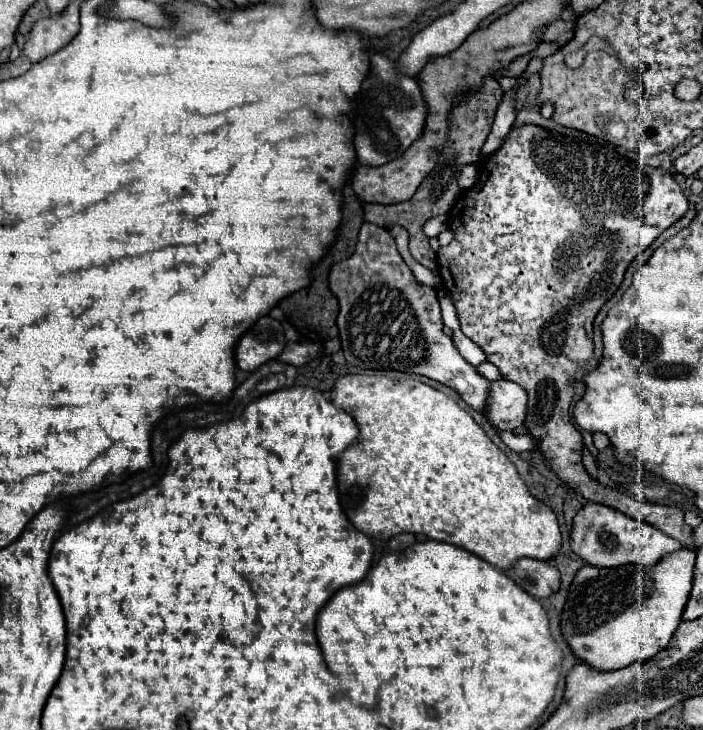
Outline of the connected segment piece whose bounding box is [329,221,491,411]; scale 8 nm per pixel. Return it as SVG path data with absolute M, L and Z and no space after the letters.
M367 221L361 225L353 255L331 267L329 287L339 301L337 327L347 363L361 369L393 369L425 375L455 389L475 411L487 407L491 381L477 367L469 365L453 339L443 333L435 289L415 281L413 271L403 261L395 239L385 227Z

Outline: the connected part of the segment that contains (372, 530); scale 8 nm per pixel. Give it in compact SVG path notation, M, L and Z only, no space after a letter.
M346 374L335 383L331 401L333 401L333 405L341 407L343 411L349 411L349 415L353 415L359 425L359 437L355 439L355 443L351 447L347 447L341 453L339 469L337 469L337 483L339 483L339 499L341 499L341 507L345 511L345 515L365 535L377 537L377 539L381 539L381 537L391 539L393 535L399 535L399 533L421 533L421 535L427 535L429 539L463 547L463 549L475 553L477 557L485 559L487 563L495 565L497 569L509 569L509 567L513 567L513 563L517 563L523 557L537 559L537 561L549 561L559 553L561 531L559 531L559 523L557 523L557 517L551 511L551 507L547 507L545 503L541 503L539 499L535 499L529 493L527 485L519 477L517 467L511 463L511 459L487 437L487 433L473 421L473 417L465 409L461 409L451 397L447 397L445 393L441 393L421 381L415 381L415 379L391 379L389 376L374 374Z

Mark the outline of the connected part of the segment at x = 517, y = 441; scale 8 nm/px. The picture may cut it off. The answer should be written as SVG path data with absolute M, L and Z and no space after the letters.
M501 431L501 439L509 449L513 449L517 453L525 453L525 451L535 451L537 449L537 445L533 443L533 439L529 435L515 435L515 433Z

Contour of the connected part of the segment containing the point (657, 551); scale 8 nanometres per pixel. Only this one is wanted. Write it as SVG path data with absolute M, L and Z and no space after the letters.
M587 503L573 519L571 549L593 567L617 567L625 563L655 565L657 559L681 549L681 545L679 541L669 539L669 535L661 535L657 527L637 523L635 519L629 519L629 515L617 513L617 509L613 507L601 503Z

